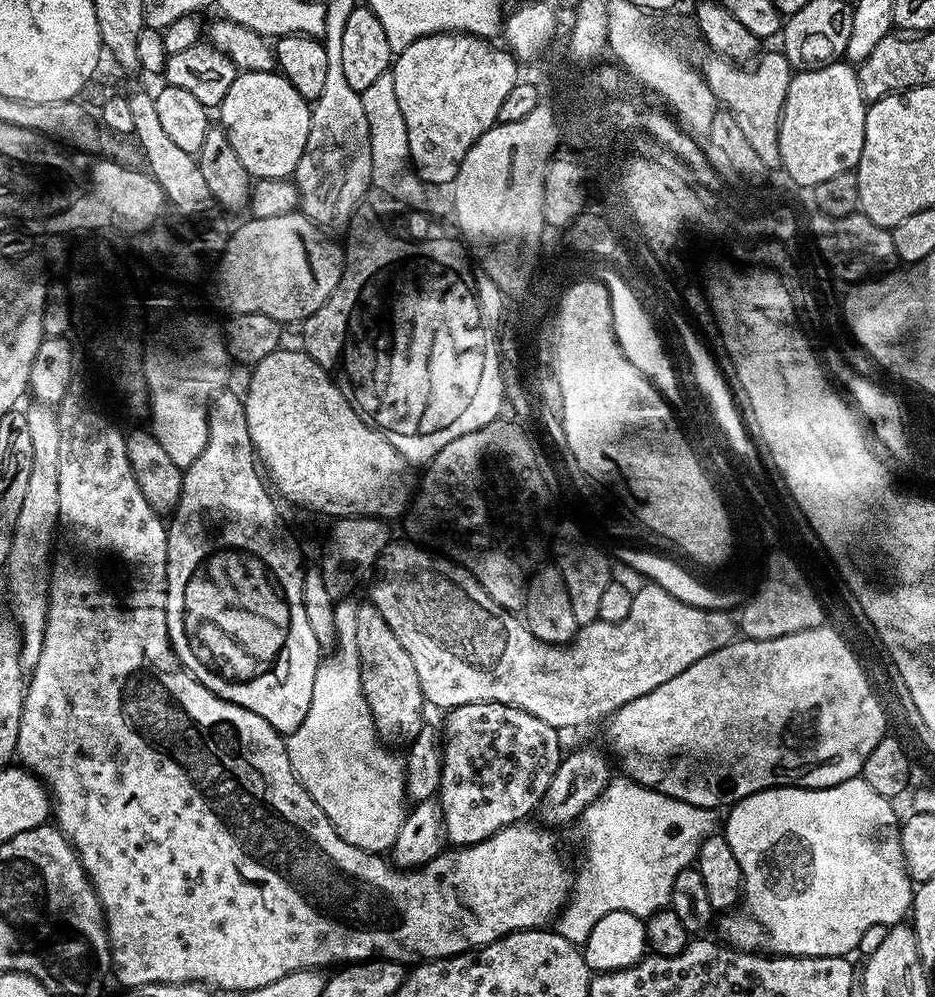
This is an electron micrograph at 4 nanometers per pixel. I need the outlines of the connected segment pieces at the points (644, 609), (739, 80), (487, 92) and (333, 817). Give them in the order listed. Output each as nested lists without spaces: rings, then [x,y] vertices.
[[[392,542],[385,548],[383,557],[378,564],[380,577],[377,578],[376,585],[372,588],[370,602],[382,614],[382,618],[386,618],[390,630],[394,630],[395,636],[398,637],[398,642],[402,642],[402,647],[410,653],[410,658],[414,662],[414,670],[418,670],[418,682],[422,682],[422,694],[431,707],[433,704],[436,708],[451,710],[467,704],[505,704],[506,706],[514,706],[518,710],[526,710],[526,714],[534,714],[534,718],[542,718],[542,722],[546,722],[557,730],[580,728],[583,724],[598,723],[597,725],[599,725],[601,722],[607,721],[608,717],[612,716],[622,706],[626,706],[626,702],[634,702],[634,698],[642,698],[646,694],[650,694],[650,690],[662,686],[662,682],[670,682],[670,678],[682,674],[682,670],[686,670],[686,666],[694,666],[694,662],[698,662],[698,658],[706,658],[706,654],[731,644],[738,636],[737,621],[727,611],[699,609],[698,606],[687,605],[686,602],[679,601],[672,594],[668,594],[662,586],[644,582],[640,589],[637,587],[633,591],[632,609],[630,614],[626,614],[626,618],[622,618],[622,622],[606,622],[598,619],[583,625],[568,645],[547,644],[538,638],[534,638],[534,634],[530,634],[527,623],[517,613],[506,610],[498,602],[494,602],[494,598],[490,598],[490,594],[486,594],[486,590],[482,590],[482,586],[472,577],[472,573],[463,564],[452,558],[443,560],[442,557],[435,556],[432,553],[435,551],[429,550],[419,543],[416,544],[396,544],[396,542]]]
[[[783,51],[766,52],[751,66],[741,66],[727,56],[708,54],[702,73],[717,101],[738,122],[738,126],[742,126],[742,134],[758,153],[758,158],[762,158],[765,169],[776,170],[780,168],[780,115],[794,69]]]
[[[436,32],[432,36],[418,38],[401,52],[395,53],[390,69],[394,91],[398,97],[398,107],[402,110],[402,119],[406,122],[413,168],[427,185],[448,186],[455,181],[462,158],[466,158],[470,146],[474,146],[486,130],[498,123],[498,110],[502,110],[502,102],[506,102],[510,90],[514,90],[521,79],[521,65],[516,57],[507,47],[494,43],[491,39],[468,32]]]
[[[348,597],[335,603],[337,613],[336,617],[336,638],[338,643],[335,645],[333,656],[325,655],[318,666],[318,674],[314,678],[314,698],[310,698],[310,710],[306,710],[306,718],[302,722],[302,726],[298,726],[298,730],[287,733],[286,743],[288,745],[288,757],[290,758],[290,766],[294,770],[294,774],[302,782],[302,786],[310,794],[310,798],[314,798],[314,802],[318,802],[318,806],[326,814],[326,818],[330,818],[330,822],[334,826],[334,830],[338,830],[338,834],[346,842],[350,842],[354,846],[358,846],[367,852],[375,852],[384,854],[391,849],[392,844],[398,838],[398,830],[402,826],[406,815],[406,797],[404,794],[404,772],[406,764],[403,759],[400,760],[395,756],[393,749],[381,740],[380,735],[376,732],[374,718],[370,712],[370,706],[364,697],[362,690],[362,682],[360,681],[360,659],[358,658],[358,646],[356,645],[356,623],[358,622],[358,610],[360,609],[359,601],[355,597]]]

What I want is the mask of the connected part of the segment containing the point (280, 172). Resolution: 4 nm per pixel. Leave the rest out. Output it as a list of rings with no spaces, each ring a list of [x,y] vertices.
[[[279,71],[240,72],[234,86],[226,90],[218,109],[219,127],[238,153],[249,176],[262,180],[282,180],[293,175],[306,149],[312,109],[288,79]]]

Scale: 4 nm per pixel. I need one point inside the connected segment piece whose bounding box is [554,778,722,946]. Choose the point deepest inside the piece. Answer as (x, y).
(636, 841)

